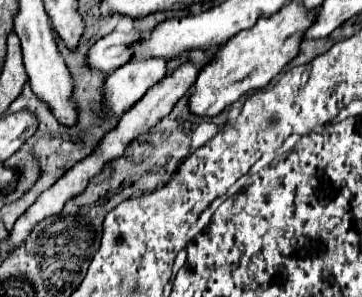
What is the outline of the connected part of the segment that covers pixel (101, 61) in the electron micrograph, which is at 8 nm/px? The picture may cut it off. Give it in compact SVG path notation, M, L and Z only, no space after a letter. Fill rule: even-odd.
M114 31L106 37L102 37L100 41L96 41L88 55L86 55L86 67L96 69L100 73L110 73L114 69L118 69L120 65L124 65L126 61L130 61L130 43L134 43L136 39L140 39L142 35L132 31L132 33L120 33Z

